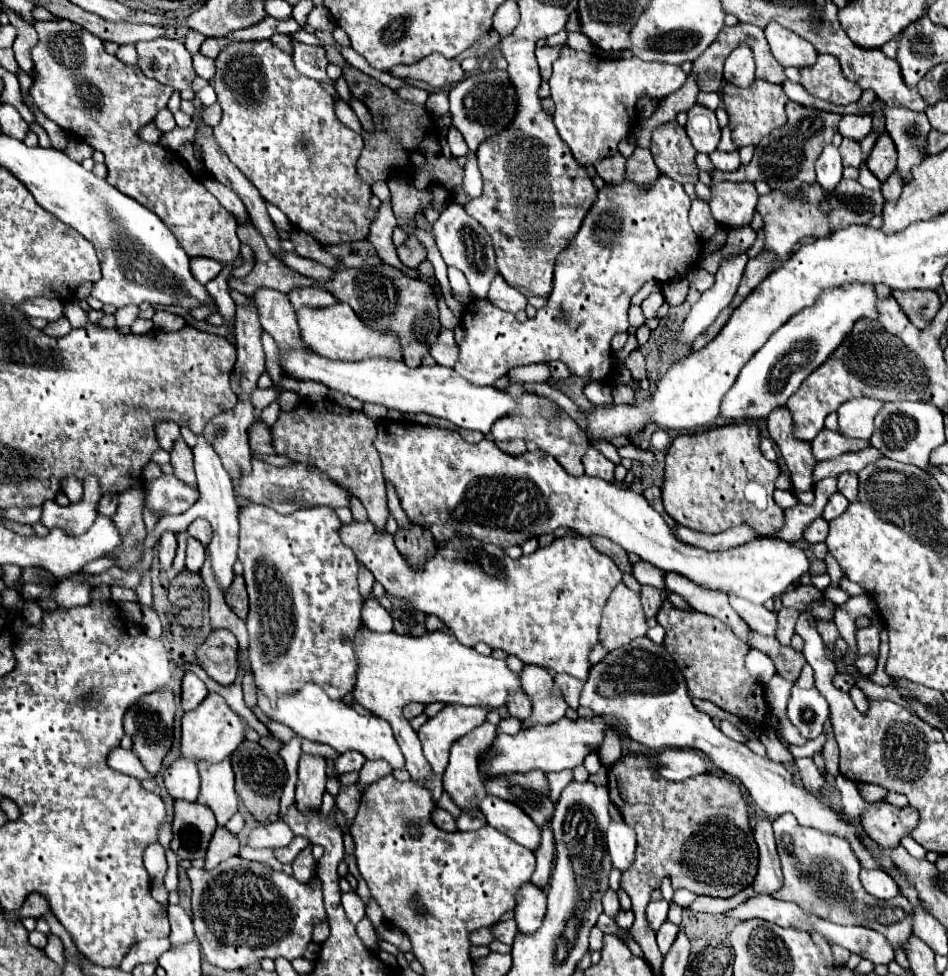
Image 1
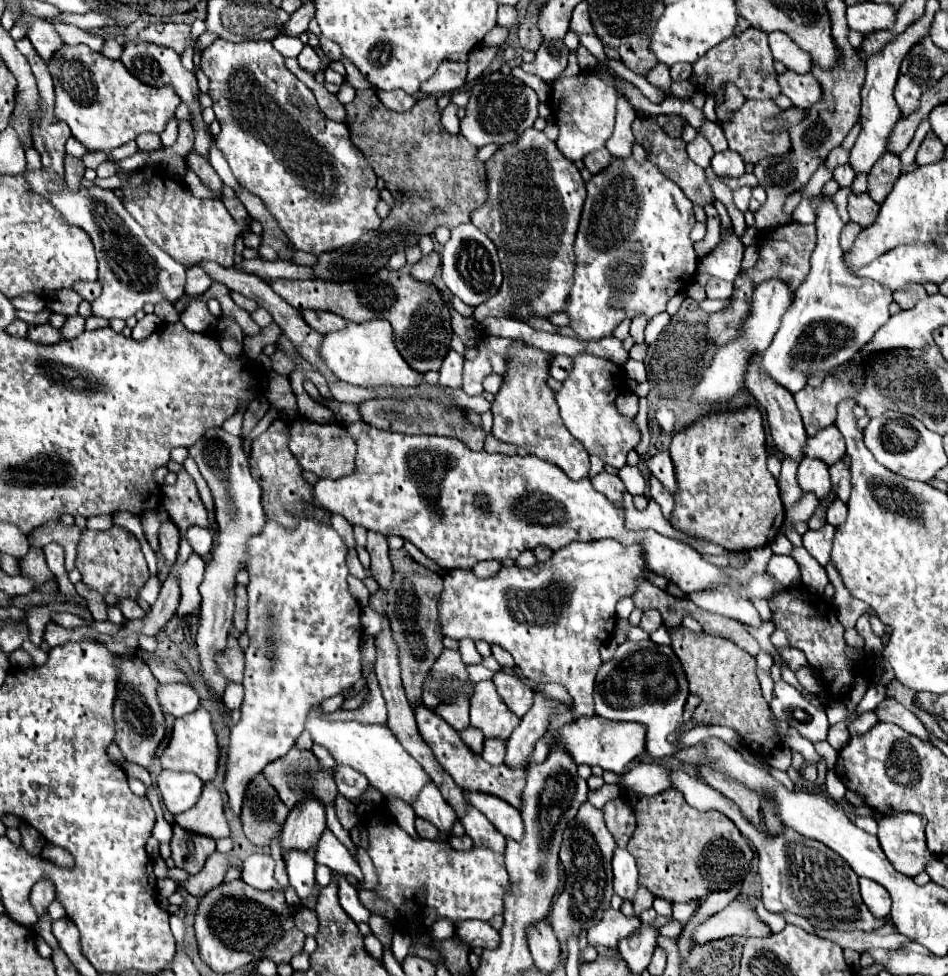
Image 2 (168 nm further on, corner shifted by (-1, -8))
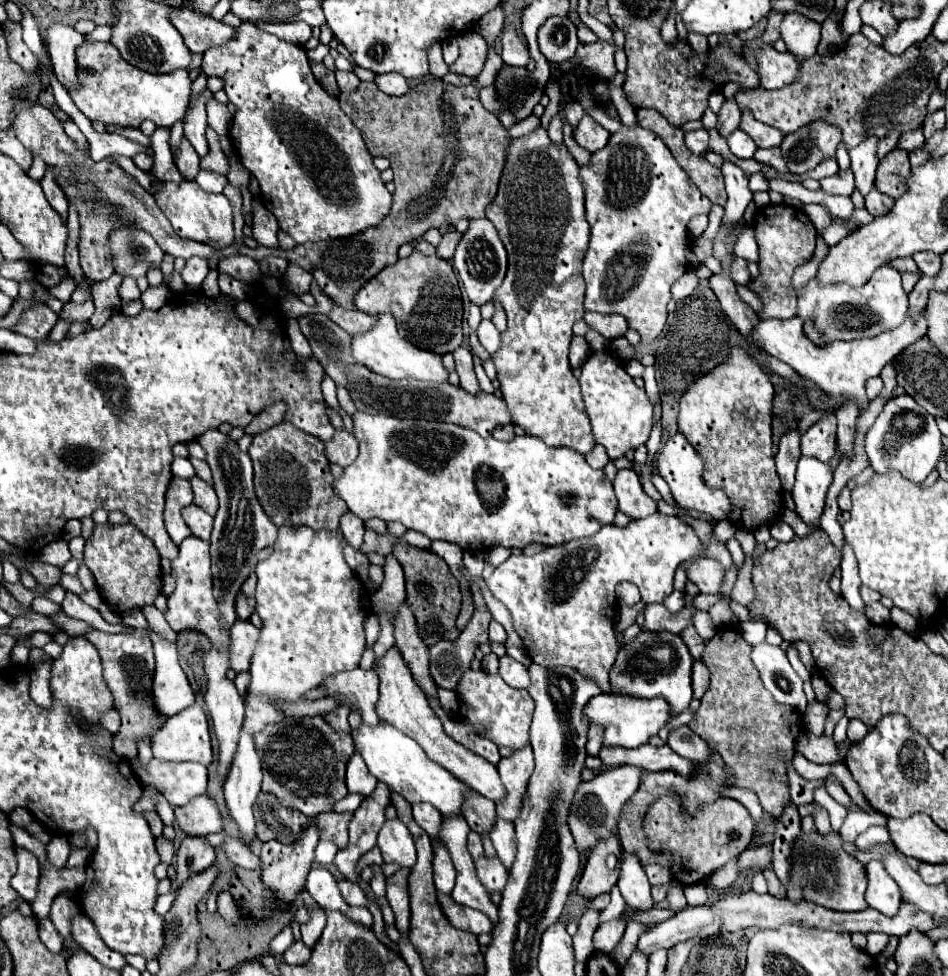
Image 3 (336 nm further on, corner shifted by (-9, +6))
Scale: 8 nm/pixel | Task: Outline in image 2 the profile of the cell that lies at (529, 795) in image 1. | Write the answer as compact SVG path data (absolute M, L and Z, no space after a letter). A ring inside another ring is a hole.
M419 706L415 710L415 718L419 722L419 732L423 734L423 740L431 746L435 758L439 760L439 764L453 776L453 780L469 790L469 792L481 792L481 794L491 794L491 796L497 796L505 802L509 802L513 808L521 810L523 806L523 800L521 800L521 794L523 794L523 788L525 788L525 782L527 782L527 770L525 768L513 768L513 766L507 766L507 764L499 764L499 766L491 766L489 762L483 760L481 754L475 754L459 736L459 732L449 726L443 718L439 718L433 710L427 710L425 706Z

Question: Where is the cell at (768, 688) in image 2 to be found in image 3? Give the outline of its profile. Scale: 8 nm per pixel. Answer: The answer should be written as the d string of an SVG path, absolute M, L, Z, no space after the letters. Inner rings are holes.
M741 622L739 624L739 630L741 630L741 636L749 642L749 644L757 644L757 642L763 642L765 640L765 630L767 626L763 622Z

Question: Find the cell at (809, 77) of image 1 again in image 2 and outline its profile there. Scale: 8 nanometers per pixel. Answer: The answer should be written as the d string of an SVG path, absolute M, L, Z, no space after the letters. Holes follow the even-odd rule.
M787 70L785 74L779 76L779 84L781 84L781 92L789 96L797 108L803 108L803 110L815 106L823 98L823 88L811 72L795 74Z

